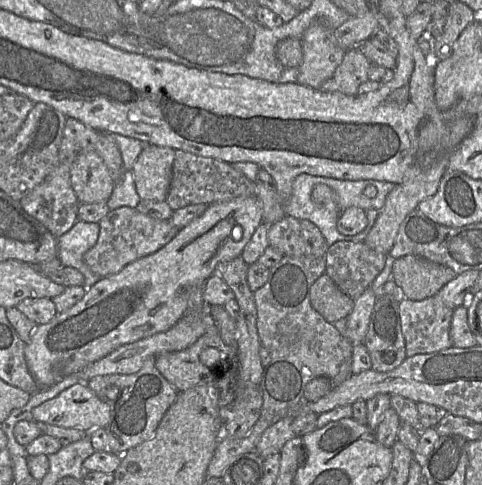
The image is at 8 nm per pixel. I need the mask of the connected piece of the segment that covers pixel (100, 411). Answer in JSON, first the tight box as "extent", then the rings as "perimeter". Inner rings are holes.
{"extent":[31,382,111,433],"perimeter":[[[78,382],[33,408],[31,419],[90,433],[95,428],[106,428],[111,411],[109,405],[100,400],[87,383]]]}

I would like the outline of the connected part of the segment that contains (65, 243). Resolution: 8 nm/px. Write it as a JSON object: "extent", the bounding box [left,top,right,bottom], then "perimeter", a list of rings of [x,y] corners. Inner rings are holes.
{"extent":[57,219,100,287],"perimeter":[[[78,219],[70,230],[57,238],[57,257],[63,266],[75,268],[83,274],[85,287],[91,287],[100,279],[83,260],[84,254],[96,244],[99,230],[99,223]]]}

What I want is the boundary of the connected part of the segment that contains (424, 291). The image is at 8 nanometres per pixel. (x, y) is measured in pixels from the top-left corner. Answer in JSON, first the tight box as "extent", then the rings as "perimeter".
{"extent":[392,255,456,300],"perimeter":[[[417,255],[402,256],[392,262],[392,278],[410,300],[436,295],[456,276],[451,268]]]}

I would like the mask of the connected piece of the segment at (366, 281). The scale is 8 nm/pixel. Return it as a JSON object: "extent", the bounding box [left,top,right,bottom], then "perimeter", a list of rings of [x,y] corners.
{"extent":[325,241,387,300],"perimeter":[[[337,241],[325,253],[325,273],[353,300],[368,288],[386,263],[387,254],[371,249],[364,241]]]}

